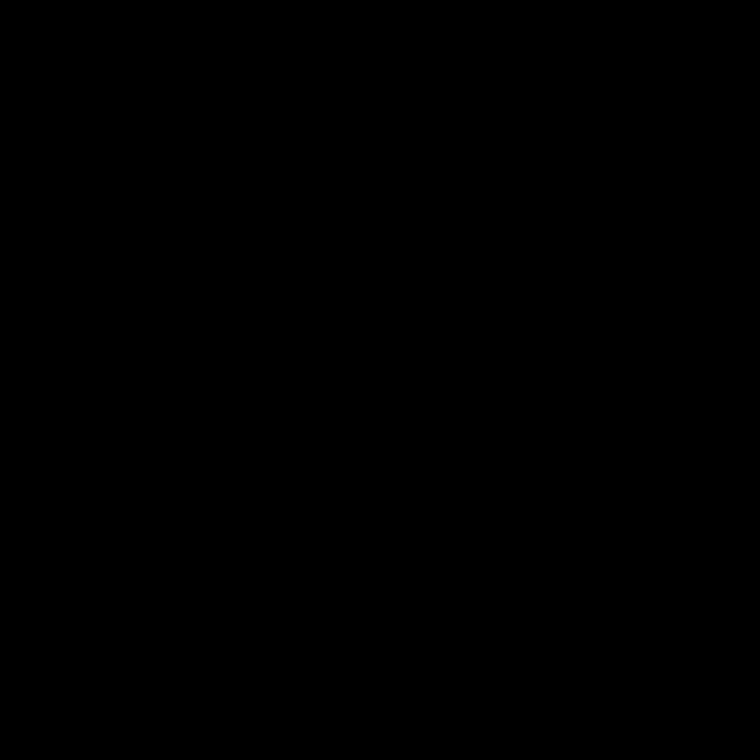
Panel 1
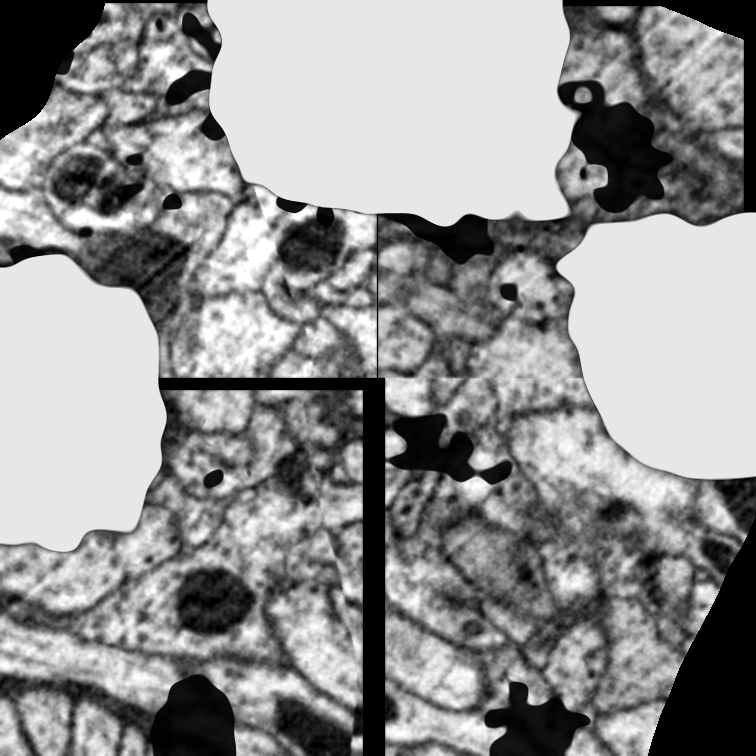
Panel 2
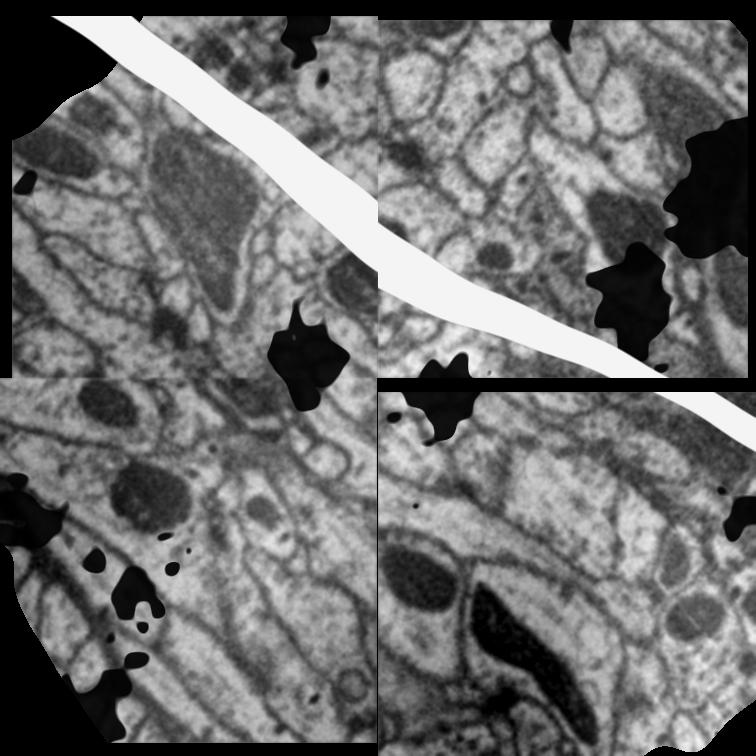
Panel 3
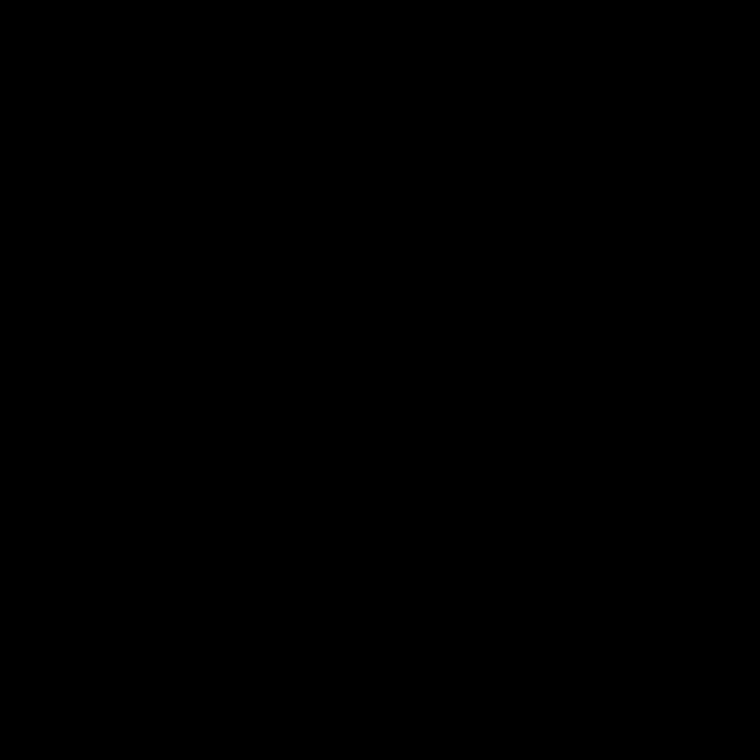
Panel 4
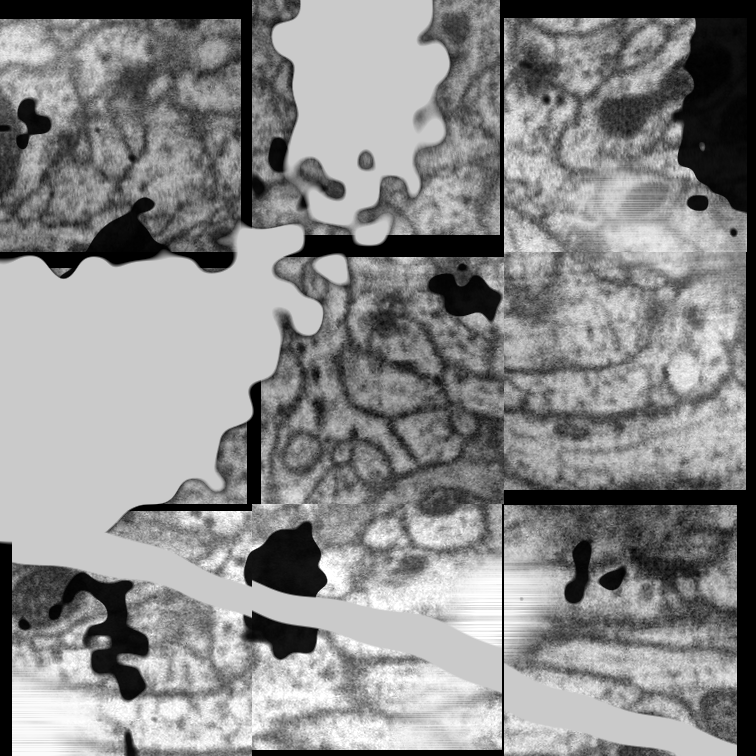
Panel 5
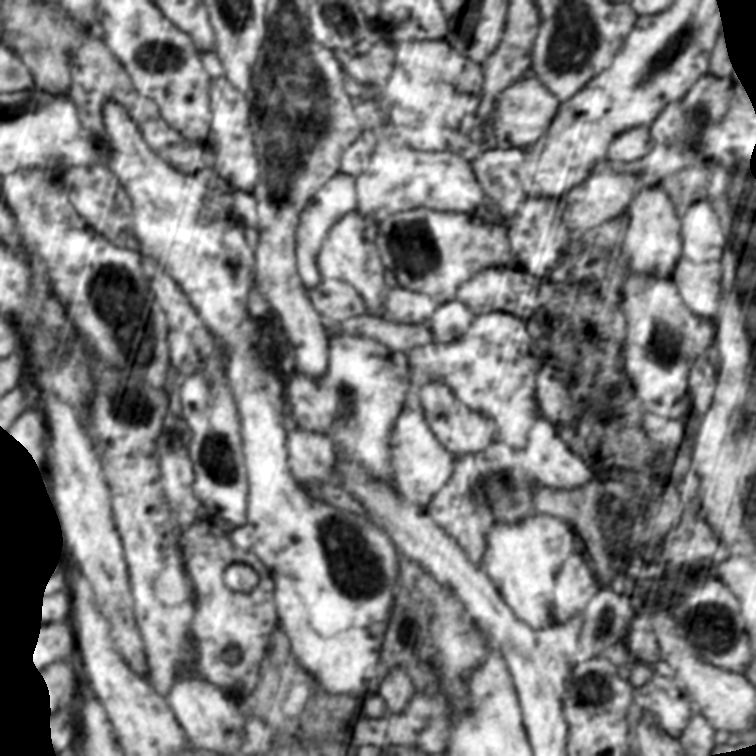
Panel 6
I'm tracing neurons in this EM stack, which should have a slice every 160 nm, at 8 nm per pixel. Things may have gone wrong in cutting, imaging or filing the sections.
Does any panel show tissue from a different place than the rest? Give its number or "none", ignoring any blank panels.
none

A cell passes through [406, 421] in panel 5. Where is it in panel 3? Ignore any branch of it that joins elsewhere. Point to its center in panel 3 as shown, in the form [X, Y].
[327, 461]

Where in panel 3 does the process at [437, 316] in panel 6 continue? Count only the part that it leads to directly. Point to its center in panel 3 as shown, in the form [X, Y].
[414, 329]

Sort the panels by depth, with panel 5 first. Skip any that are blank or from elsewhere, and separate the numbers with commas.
5, 2, 3, 6

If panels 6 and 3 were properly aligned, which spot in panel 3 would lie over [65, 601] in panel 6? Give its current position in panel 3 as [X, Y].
[168, 713]

